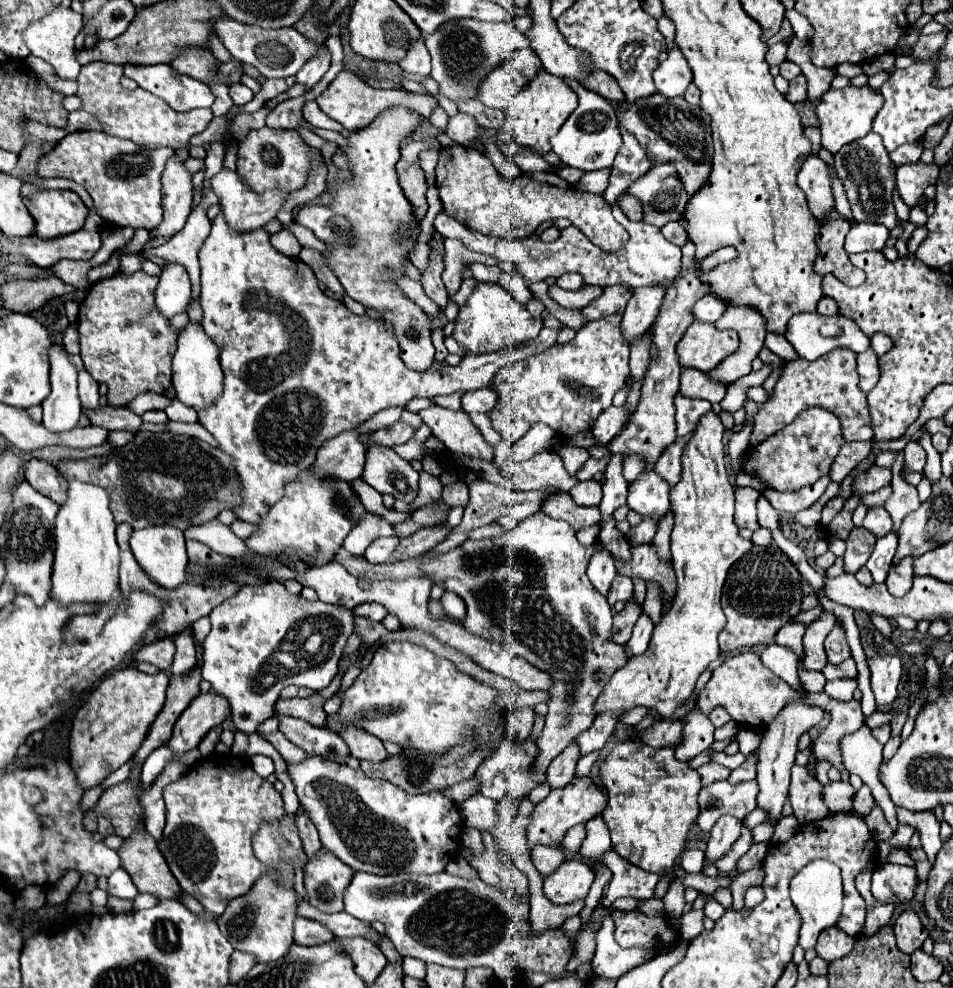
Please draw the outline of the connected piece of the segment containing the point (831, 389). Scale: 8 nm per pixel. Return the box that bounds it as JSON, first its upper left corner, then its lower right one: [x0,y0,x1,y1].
[749,348,873,446]

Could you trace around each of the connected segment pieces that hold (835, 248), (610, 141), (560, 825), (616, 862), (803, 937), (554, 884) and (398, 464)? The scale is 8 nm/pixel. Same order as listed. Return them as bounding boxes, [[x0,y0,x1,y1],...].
[[815,218,865,286],[551,84,621,172],[527,778,607,850],[601,850,659,908],[791,860,843,950],[543,862,595,904],[361,448,419,502]]

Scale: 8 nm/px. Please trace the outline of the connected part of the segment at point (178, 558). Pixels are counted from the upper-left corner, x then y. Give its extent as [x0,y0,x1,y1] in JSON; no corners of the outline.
[131,526,187,588]

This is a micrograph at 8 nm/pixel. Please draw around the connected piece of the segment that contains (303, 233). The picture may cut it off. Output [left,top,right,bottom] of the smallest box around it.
[283,222,327,254]

